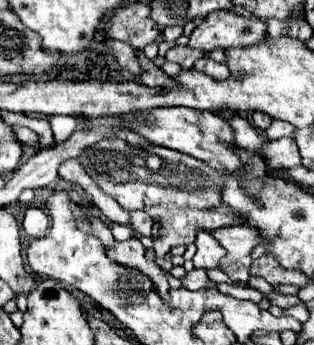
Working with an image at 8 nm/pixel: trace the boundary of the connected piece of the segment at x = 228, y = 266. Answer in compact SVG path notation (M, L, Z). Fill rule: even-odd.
M246 224L226 226L212 232L218 244L226 250L226 256L220 260L220 270L226 272L232 282L248 284L248 268L252 264L250 252L258 244L258 236L254 236L254 228Z

